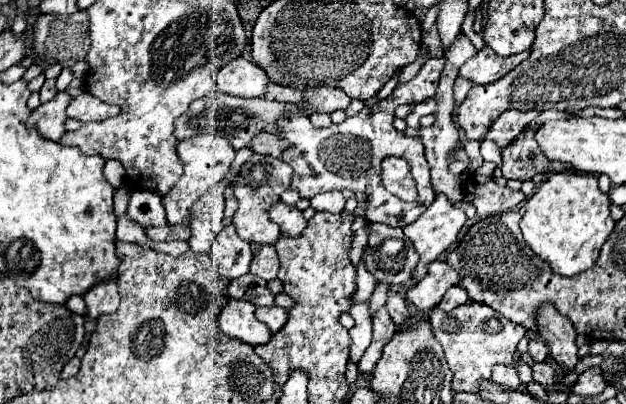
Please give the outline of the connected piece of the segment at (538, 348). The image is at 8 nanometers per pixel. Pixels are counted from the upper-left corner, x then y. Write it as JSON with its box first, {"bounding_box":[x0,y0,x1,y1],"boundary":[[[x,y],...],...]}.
{"bounding_box":[528,340,550,362],"boundary":[[[530,340],[528,350],[530,350],[530,356],[532,356],[536,362],[546,362],[548,356],[550,356],[548,346],[546,346],[544,342],[540,342],[540,340]]]}

